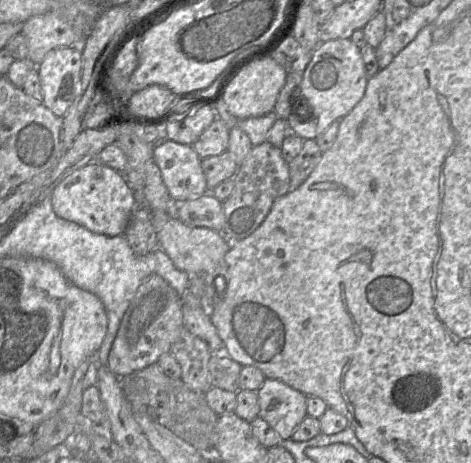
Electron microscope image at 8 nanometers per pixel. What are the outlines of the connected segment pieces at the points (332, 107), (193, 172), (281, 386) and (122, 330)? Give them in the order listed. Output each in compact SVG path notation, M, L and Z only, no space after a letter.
M335 39L320 42L317 48L313 50L311 60L303 73L300 96L304 99L304 102L298 102L296 96L292 101L292 108L296 107L301 109L301 117L300 120L296 115L290 115L288 117L289 132L298 135L304 140L316 139L324 133L333 122L340 121L353 110L365 94L368 79L369 77L366 73L361 50L351 39Z
M167 139L154 147L153 160L175 203L197 198L208 192L201 166L202 158L191 145Z
M265 378L257 391L259 415L287 440L307 414L307 396L278 379Z
M147 276L120 321L105 366L121 378L157 363L162 354L170 353L171 346L184 329L182 303L182 297L162 277Z

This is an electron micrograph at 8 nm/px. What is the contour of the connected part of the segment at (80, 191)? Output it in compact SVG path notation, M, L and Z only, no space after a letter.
M97 161L73 171L61 180L51 193L51 203L58 217L107 236L124 234L136 208L134 194L122 173Z

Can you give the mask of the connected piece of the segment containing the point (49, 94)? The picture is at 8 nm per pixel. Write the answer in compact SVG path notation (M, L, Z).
M80 46L49 51L37 67L43 104L57 117L67 113L80 93L82 50Z

